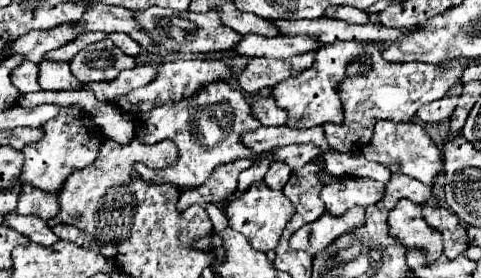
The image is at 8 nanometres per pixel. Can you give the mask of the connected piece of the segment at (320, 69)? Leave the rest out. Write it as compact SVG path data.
M332 42L324 44L310 68L300 72L298 76L290 76L282 82L278 82L272 88L274 100L280 108L288 110L290 114L290 124L296 128L312 128L324 122L342 122L342 106L340 98L336 94L336 86L342 80L342 74L346 70L346 64L352 60L362 60L364 58L364 44L362 42Z

